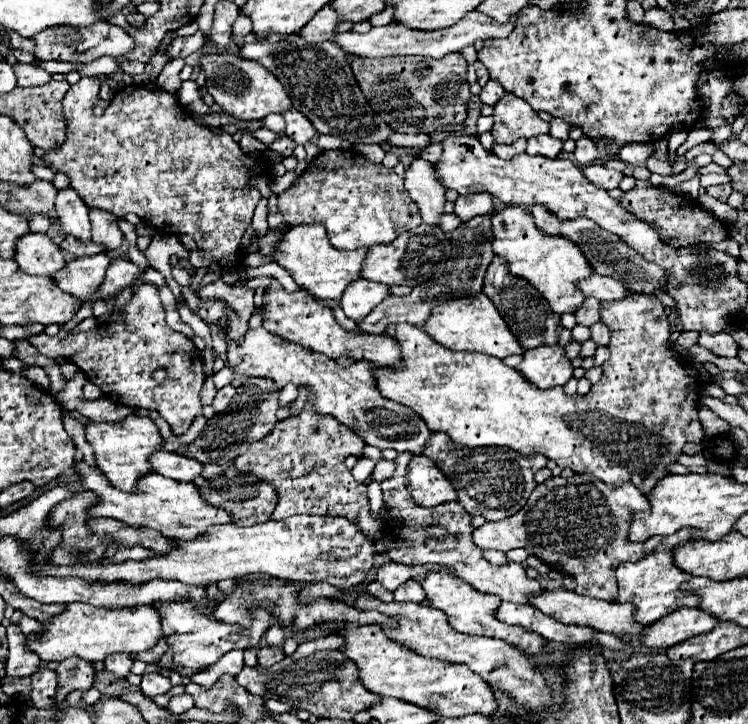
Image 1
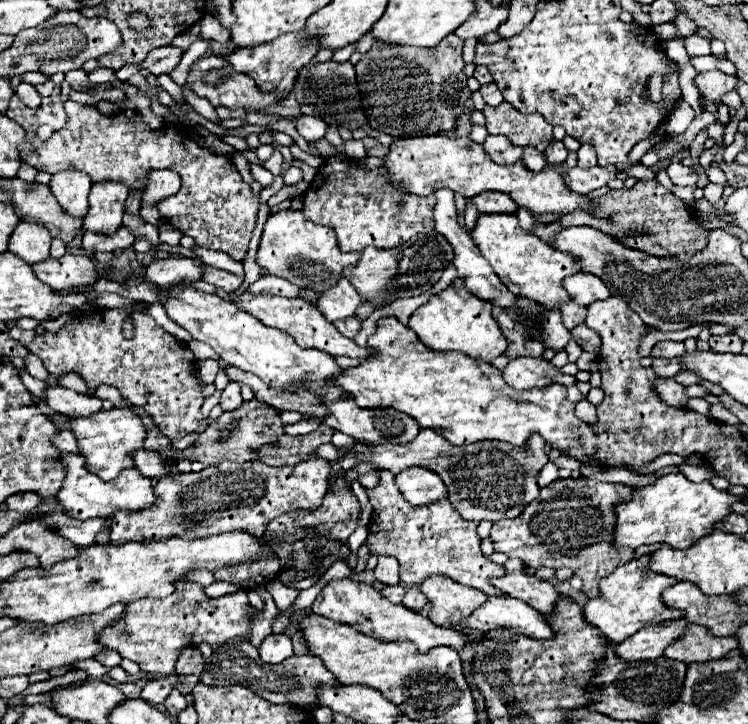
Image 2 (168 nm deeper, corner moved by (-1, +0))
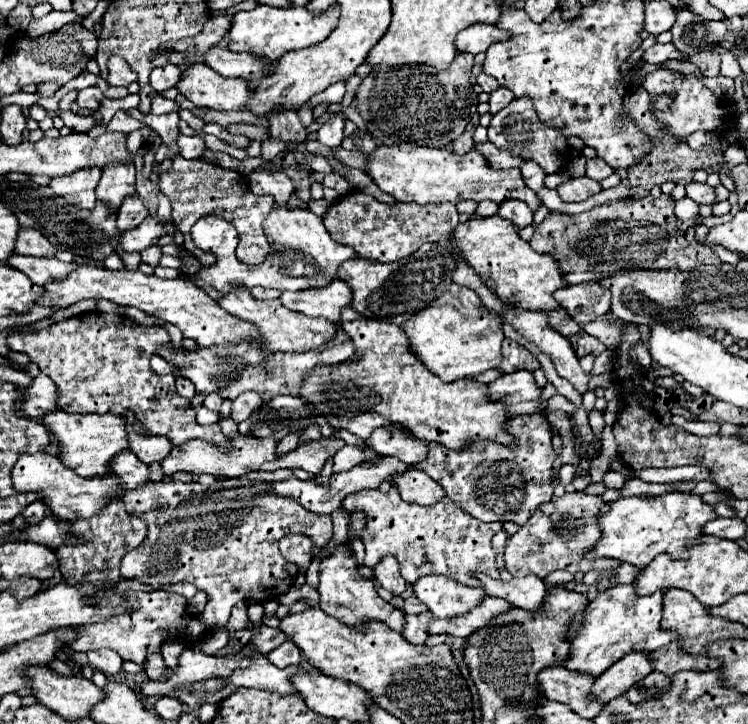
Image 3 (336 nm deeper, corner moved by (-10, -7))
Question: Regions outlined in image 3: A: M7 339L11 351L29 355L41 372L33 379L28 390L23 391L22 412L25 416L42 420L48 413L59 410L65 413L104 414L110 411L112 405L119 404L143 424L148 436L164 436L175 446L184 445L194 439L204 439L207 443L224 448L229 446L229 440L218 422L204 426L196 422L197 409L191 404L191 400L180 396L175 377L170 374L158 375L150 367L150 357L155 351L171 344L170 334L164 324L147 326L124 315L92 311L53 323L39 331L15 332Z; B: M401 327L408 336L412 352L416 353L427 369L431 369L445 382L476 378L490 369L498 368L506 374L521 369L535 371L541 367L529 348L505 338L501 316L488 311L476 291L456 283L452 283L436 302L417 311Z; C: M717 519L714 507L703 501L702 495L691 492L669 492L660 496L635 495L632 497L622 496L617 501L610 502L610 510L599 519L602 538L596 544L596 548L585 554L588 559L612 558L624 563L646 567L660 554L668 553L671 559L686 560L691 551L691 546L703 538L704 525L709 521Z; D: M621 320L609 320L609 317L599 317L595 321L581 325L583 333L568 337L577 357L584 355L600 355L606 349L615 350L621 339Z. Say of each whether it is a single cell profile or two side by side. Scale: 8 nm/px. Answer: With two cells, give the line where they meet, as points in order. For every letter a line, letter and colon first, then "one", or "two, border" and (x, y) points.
A: two, border (41, 373), (44, 372), (57, 386), (57, 407), (59, 409)
B: two, border (505, 338), (500, 345), (502, 359), (498, 367)
C: one
D: two, border (583, 332), (595, 336), (607, 348)

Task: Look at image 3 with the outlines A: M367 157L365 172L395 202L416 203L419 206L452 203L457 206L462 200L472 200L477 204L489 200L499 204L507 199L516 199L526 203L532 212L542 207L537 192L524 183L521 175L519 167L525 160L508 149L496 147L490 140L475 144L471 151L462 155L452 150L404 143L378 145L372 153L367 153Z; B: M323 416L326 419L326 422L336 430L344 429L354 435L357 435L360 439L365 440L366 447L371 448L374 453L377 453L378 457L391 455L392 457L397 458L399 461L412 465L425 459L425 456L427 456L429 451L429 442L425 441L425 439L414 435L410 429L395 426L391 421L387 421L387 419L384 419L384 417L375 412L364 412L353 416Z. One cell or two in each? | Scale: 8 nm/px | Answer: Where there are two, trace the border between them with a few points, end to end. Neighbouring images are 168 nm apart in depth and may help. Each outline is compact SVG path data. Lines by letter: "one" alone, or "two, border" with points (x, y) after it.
A: two, border (473, 148), (477, 149), (496, 168), (518, 168)
B: two, border (393, 425), (378, 426), (365, 440)

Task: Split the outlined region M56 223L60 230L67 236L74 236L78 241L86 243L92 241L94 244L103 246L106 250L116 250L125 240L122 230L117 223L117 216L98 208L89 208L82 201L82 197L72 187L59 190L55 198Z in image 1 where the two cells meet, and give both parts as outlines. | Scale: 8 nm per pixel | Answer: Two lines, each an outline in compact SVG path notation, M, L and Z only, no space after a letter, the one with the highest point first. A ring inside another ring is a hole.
M72 187L59 190L55 198L56 223L67 236L74 236L78 241L91 241L91 223L89 207Z
M89 208L91 241L106 250L116 250L125 240L117 223L117 216L98 208Z

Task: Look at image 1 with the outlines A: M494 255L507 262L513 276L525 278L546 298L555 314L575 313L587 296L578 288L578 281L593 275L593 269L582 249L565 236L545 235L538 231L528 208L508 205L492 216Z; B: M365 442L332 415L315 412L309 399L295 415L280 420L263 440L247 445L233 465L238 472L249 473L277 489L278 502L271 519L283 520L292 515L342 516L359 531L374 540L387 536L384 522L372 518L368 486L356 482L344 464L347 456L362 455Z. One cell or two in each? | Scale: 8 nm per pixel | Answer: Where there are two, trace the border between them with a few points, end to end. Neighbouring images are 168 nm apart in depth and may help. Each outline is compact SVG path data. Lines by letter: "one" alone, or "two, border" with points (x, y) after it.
A: one
B: one

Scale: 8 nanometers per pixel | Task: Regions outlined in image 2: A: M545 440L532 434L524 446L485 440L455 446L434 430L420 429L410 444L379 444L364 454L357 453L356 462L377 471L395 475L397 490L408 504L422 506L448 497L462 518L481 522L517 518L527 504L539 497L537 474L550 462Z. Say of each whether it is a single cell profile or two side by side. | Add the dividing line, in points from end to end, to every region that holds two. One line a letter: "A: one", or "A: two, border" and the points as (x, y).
A: two, border (395, 475), (402, 469), (411, 466), (431, 469), (443, 482), (447, 496)

